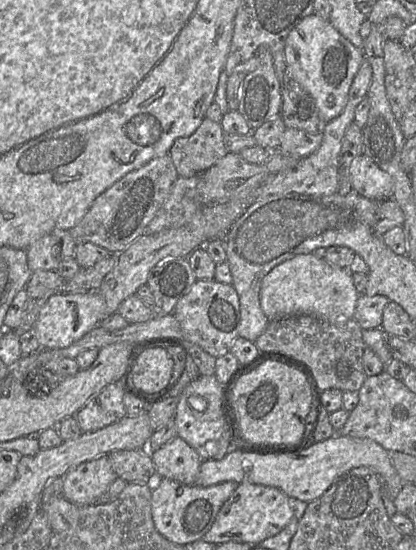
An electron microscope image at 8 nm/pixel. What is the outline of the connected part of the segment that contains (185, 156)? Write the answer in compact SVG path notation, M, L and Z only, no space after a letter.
M204 118L190 136L178 138L170 148L169 155L178 176L200 175L227 153L221 124Z

